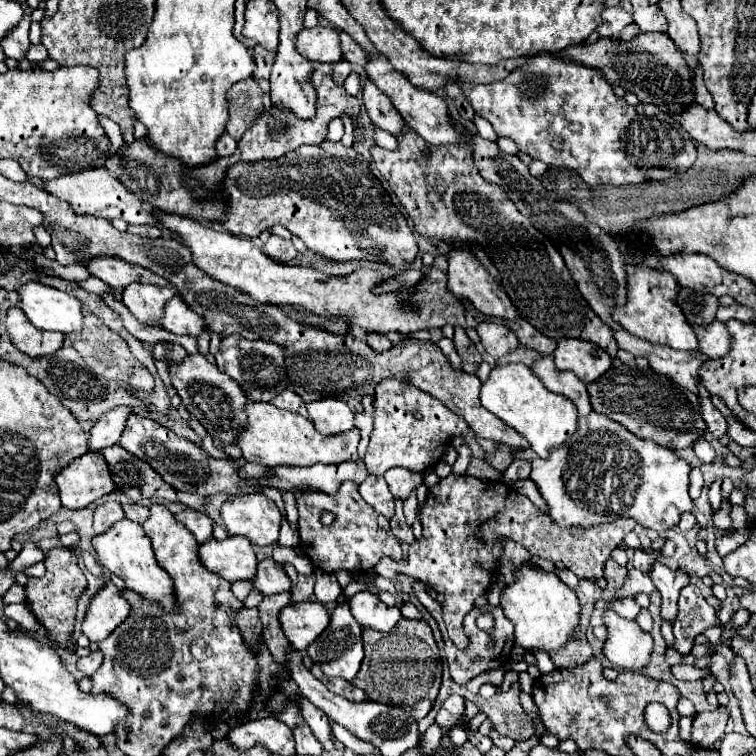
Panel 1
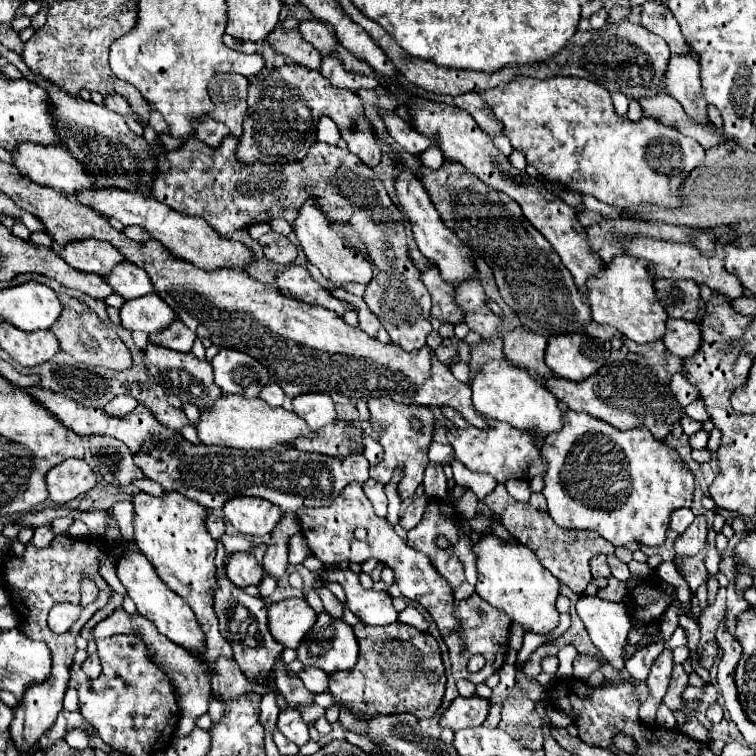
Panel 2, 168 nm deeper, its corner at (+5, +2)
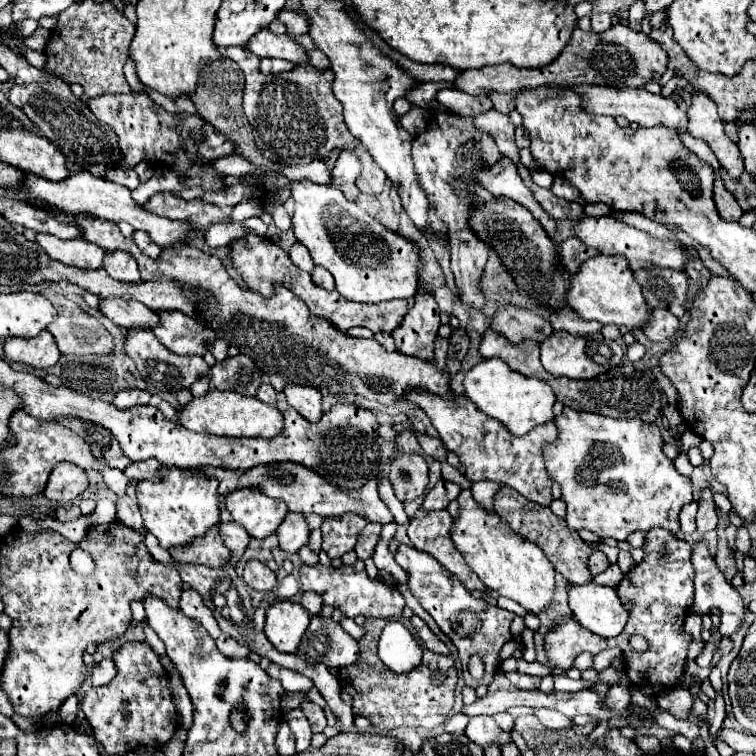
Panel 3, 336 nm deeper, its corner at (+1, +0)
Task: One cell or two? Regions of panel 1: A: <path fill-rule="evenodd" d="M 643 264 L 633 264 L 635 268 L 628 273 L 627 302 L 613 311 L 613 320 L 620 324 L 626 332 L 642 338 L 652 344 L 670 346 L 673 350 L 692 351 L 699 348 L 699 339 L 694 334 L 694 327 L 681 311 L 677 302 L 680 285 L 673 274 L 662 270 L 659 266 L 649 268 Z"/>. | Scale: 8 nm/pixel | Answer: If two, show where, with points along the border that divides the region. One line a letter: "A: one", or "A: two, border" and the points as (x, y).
A: one

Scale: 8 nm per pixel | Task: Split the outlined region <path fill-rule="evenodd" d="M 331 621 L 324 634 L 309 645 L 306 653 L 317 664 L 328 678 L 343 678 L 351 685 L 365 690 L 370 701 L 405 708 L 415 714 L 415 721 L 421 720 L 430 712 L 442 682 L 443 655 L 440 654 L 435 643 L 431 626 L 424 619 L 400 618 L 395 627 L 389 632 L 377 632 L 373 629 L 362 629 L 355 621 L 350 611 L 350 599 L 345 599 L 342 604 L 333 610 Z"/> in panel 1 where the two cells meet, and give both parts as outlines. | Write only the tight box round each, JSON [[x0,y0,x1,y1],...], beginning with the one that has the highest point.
[[306,599,364,682],[351,618,443,721]]

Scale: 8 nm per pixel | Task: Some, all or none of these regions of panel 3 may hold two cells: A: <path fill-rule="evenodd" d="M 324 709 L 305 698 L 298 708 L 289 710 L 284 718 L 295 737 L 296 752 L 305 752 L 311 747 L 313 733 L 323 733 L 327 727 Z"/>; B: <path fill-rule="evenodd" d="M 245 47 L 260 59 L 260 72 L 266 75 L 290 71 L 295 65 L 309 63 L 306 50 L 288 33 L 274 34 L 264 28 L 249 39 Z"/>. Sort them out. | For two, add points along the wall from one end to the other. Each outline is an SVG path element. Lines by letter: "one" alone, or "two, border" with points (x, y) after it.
A: two, border (299, 707), (307, 720), (313, 732)
B: two, border (260, 59), (266, 57), (281, 58), (290, 61), (294, 65)

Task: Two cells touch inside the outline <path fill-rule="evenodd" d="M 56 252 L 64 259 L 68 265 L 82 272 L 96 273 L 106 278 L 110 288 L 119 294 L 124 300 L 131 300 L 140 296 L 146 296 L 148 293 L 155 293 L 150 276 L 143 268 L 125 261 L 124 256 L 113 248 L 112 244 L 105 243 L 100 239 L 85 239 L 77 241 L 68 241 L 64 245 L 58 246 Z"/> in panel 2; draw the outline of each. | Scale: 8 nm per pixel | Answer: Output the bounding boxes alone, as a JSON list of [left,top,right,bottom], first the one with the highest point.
[[56,239,125,277],[105,261,155,300]]

